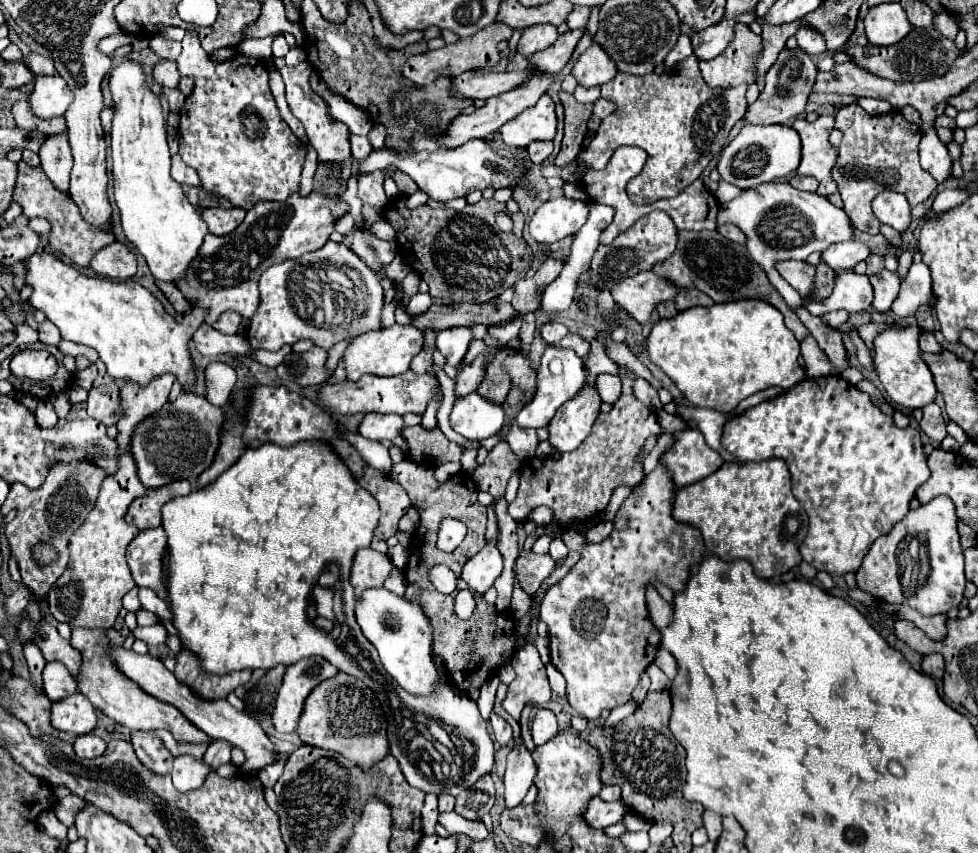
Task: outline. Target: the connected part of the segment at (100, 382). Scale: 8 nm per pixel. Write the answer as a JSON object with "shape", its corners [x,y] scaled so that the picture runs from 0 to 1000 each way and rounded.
{"shape":[[[99,423],[99,433],[101,433],[101,440],[95,447],[95,454],[91,458],[89,484],[93,491],[105,494],[107,498],[116,498],[122,484],[122,454],[109,440],[105,423]]]}

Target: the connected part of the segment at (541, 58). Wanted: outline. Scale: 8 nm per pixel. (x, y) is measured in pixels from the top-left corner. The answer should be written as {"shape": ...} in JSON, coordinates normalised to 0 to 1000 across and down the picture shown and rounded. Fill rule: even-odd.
{"shape":[[[590,34],[590,36],[580,36],[580,39],[572,41],[572,46],[563,55],[539,67],[541,76],[553,86],[561,86],[561,88],[572,86],[584,69],[584,62],[596,39],[598,39],[596,34]]]}

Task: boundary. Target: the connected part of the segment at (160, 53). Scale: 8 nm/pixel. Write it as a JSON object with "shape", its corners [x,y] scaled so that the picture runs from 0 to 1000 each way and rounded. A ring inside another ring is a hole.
{"shape":[[[165,41],[153,45],[152,56],[165,69],[181,69],[183,62],[185,62],[185,50],[173,48]]]}

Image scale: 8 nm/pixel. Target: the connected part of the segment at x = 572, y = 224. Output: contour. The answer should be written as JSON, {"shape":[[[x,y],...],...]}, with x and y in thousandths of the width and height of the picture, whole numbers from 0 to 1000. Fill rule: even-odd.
{"shape":[[[567,231],[557,236],[543,254],[541,273],[551,285],[567,285],[580,275],[588,275],[600,259],[602,243],[598,236]]]}

